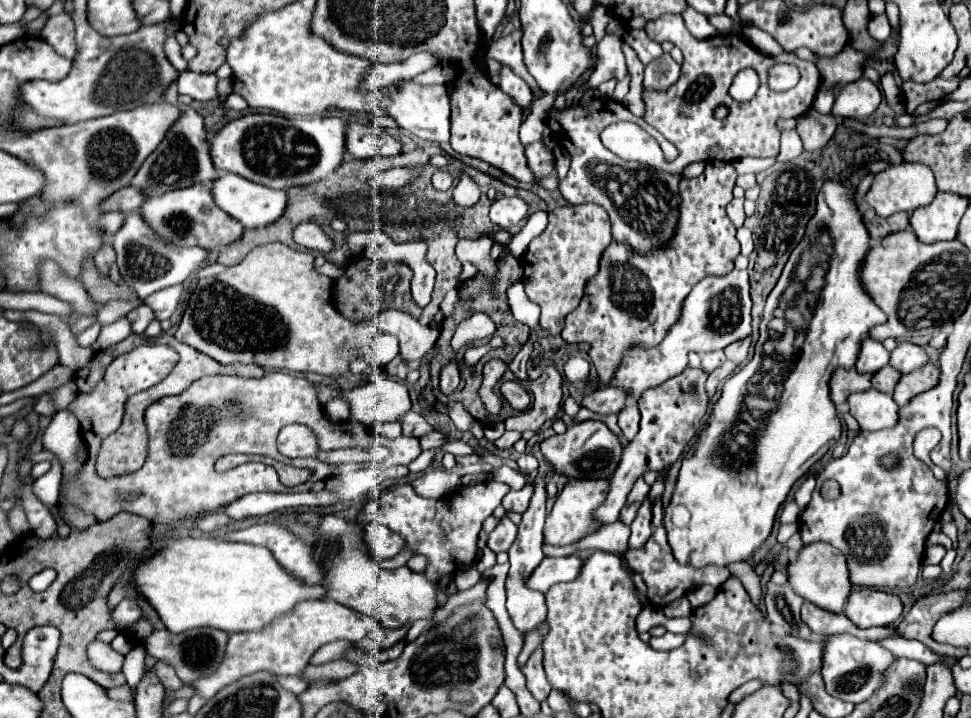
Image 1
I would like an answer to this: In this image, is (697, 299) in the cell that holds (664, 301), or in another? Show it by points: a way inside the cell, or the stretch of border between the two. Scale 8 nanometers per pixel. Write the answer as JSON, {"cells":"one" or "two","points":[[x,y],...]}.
{"cells":"two","points":[[662,341],[669,332],[669,329],[678,323],[684,300],[695,288],[695,285],[708,276],[727,276],[727,273]]}

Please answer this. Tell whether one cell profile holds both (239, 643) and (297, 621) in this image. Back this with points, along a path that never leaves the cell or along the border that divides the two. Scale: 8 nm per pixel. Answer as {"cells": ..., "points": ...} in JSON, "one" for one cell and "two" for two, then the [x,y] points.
{"cells":"one","points":[[290,636]]}

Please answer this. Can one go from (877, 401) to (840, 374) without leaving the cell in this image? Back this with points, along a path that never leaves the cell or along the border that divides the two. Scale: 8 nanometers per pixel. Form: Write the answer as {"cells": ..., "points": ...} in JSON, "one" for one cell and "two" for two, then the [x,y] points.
{"cells":"two","points":[[846,408],[848,398],[852,394],[858,392],[867,392],[868,390],[871,390],[873,387]]}

